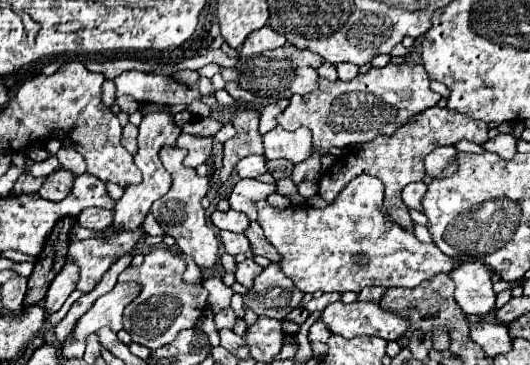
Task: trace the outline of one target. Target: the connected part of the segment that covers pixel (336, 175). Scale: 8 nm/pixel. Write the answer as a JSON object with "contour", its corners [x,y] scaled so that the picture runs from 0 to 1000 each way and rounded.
{"contour":[[[811,293],[804,304],[796,304],[792,315],[785,315],[781,326],[774,326],[770,342],[762,342],[758,353],[751,353],[740,375],[717,370],[706,386],[691,392],[683,408],[664,414],[649,430],[642,430],[619,468],[608,474],[604,485],[604,540],[615,556],[630,556],[630,545],[638,540],[638,529],[645,523],[645,512],[653,512],[653,501],[683,474],[713,485],[725,512],[725,567],[728,584],[736,589],[736,600],[743,611],[751,611],[758,627],[766,633],[781,633],[781,605],[774,595],[774,578],[766,578],[766,562],[758,556],[755,523],[777,501],[777,496],[800,496],[800,430],[819,414],[823,403],[834,397],[860,397],[864,386],[891,386],[909,397],[921,381],[921,342],[898,326],[879,326],[879,315],[864,315],[864,304],[849,304],[845,293]]]}

